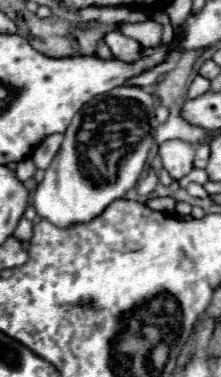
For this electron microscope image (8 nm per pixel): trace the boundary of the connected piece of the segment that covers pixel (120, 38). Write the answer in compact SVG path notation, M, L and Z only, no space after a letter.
M113 31L107 33L105 43L109 45L111 53L113 53L117 59L125 61L125 63L133 63L133 61L137 61L137 59L143 55L141 45L139 45L135 39L125 37L125 35L119 33L119 31L115 31L115 33L113 33Z

